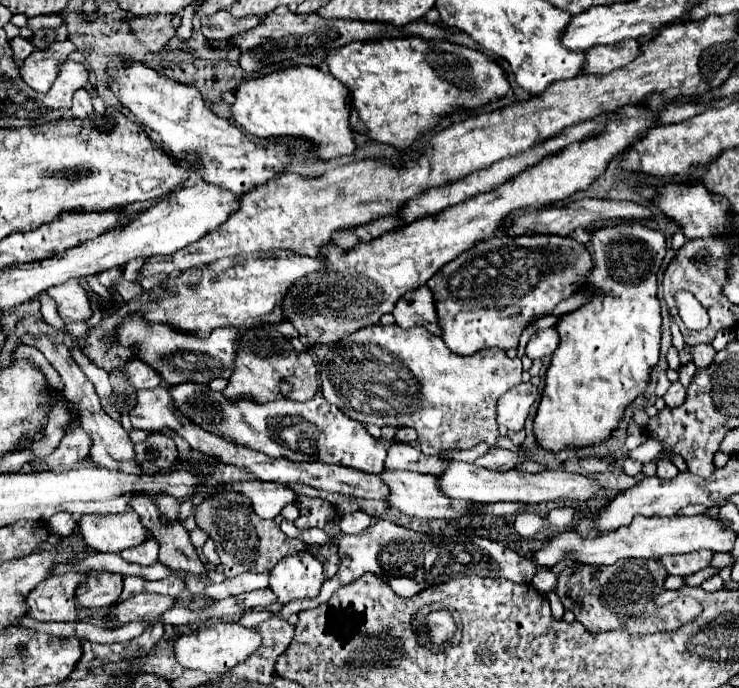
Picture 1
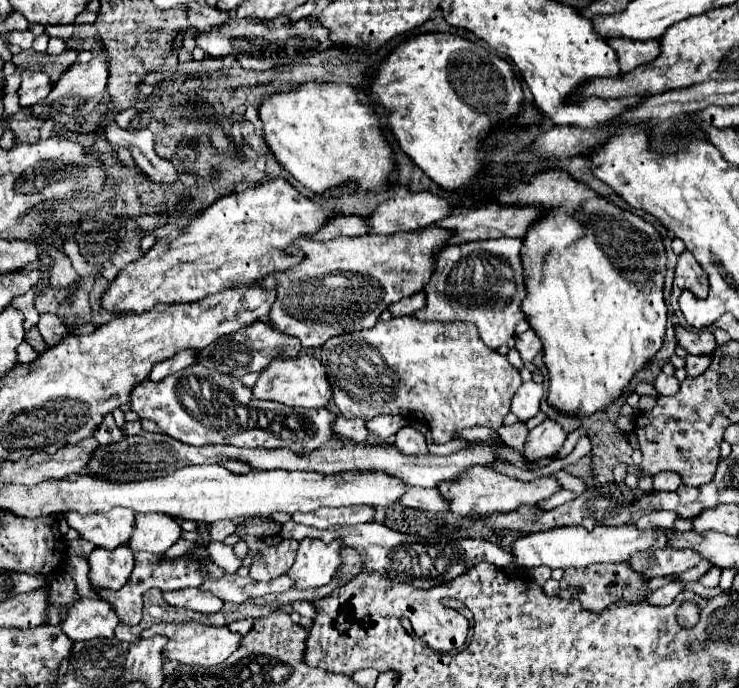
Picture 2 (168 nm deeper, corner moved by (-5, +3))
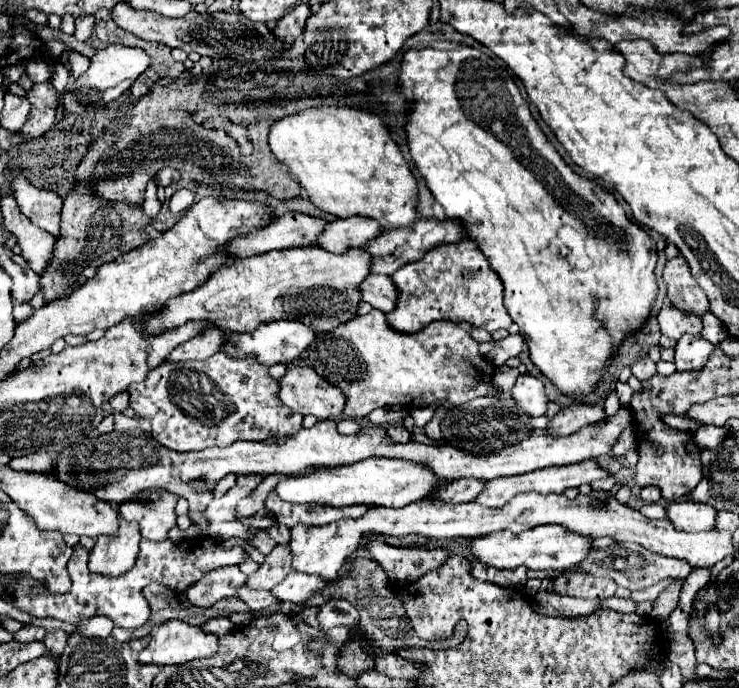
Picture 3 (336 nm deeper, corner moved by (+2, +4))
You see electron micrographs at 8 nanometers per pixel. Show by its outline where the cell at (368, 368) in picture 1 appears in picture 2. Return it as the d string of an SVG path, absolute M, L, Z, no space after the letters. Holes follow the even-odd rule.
M392 317L390 321L378 321L372 329L332 337L332 341L322 347L322 365L326 367L332 399L340 415L346 419L360 417L370 421L376 415L398 413L406 417L410 413L426 421L432 433L432 443L452 441L460 429L474 425L498 429L504 415L510 411L512 395L522 385L520 371L508 363L508 357L484 347L476 327L461 321L418 321L414 317Z

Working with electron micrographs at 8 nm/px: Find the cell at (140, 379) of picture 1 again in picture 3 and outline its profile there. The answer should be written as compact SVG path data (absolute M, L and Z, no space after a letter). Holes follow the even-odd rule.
M205 326L197 336L187 340L185 344L177 346L169 354L169 362L185 362L185 360L207 360L209 356L217 354L223 346L227 336L215 328L215 326Z

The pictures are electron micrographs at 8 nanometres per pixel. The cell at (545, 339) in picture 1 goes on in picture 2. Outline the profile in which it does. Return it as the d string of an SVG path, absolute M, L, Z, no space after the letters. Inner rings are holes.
M528 329L526 333L516 337L516 349L520 351L524 361L532 361L544 349L544 345L542 345L540 337L532 329Z

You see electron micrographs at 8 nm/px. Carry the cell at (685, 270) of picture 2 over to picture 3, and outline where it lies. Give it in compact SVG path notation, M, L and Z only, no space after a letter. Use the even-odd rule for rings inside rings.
M681 254L667 260L663 268L663 280L667 284L667 296L673 306L699 318L710 311L708 297L699 288L697 280L691 276L689 264Z

